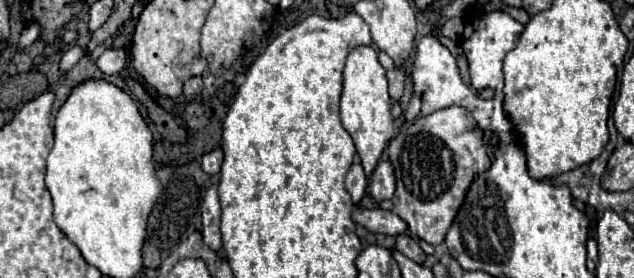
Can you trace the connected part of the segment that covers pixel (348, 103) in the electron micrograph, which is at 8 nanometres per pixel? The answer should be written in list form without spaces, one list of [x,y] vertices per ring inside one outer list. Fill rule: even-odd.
[[[360,46],[348,54],[344,68],[344,90],[340,98],[340,116],[342,126],[352,136],[356,152],[360,154],[366,178],[370,180],[370,174],[374,172],[384,148],[394,138],[394,118],[390,114],[388,80],[372,46]]]

